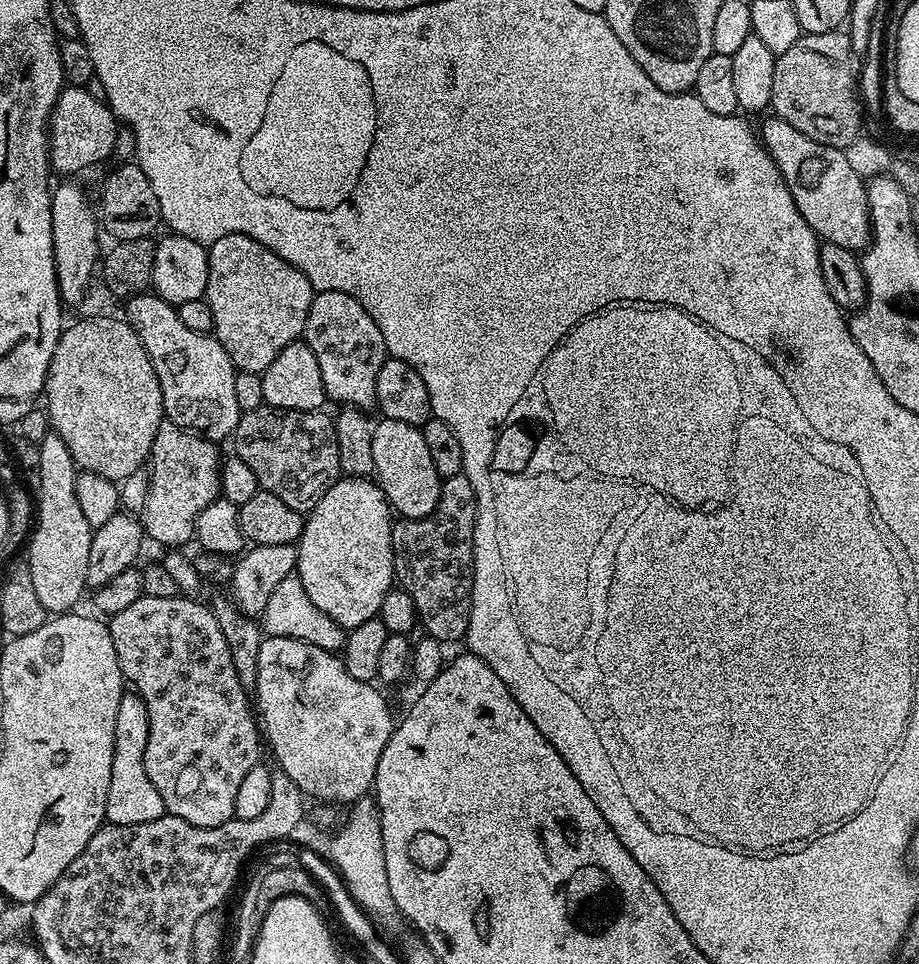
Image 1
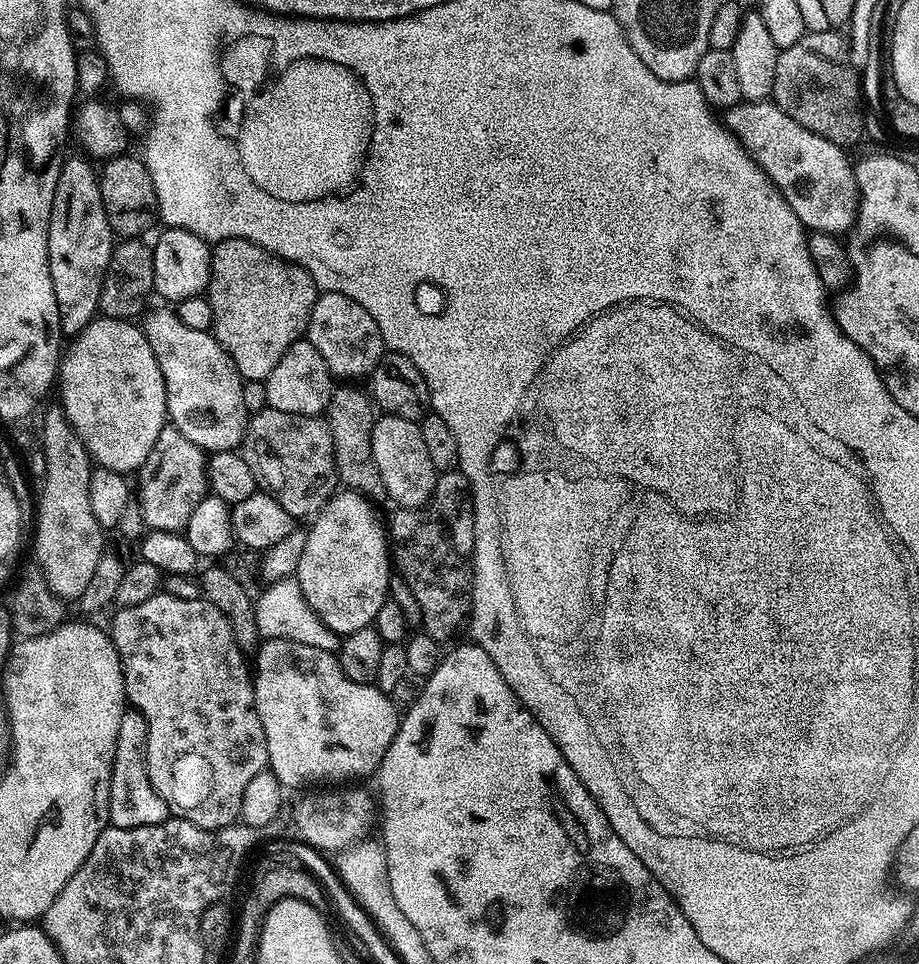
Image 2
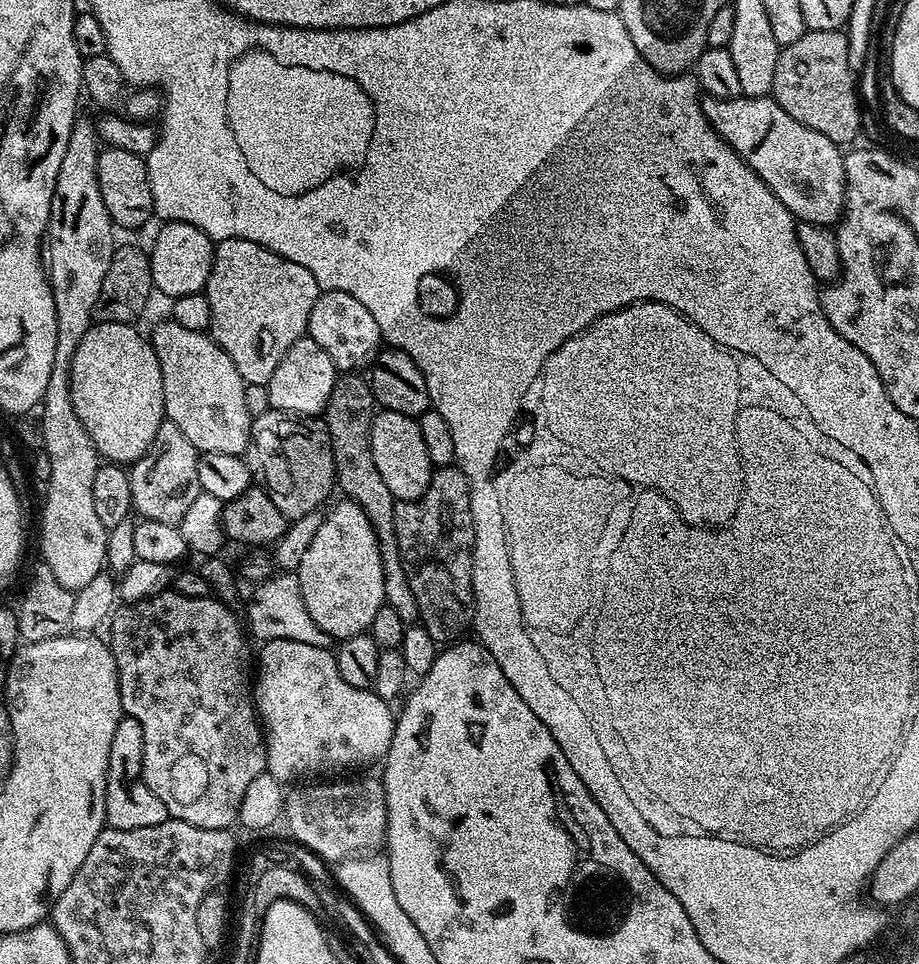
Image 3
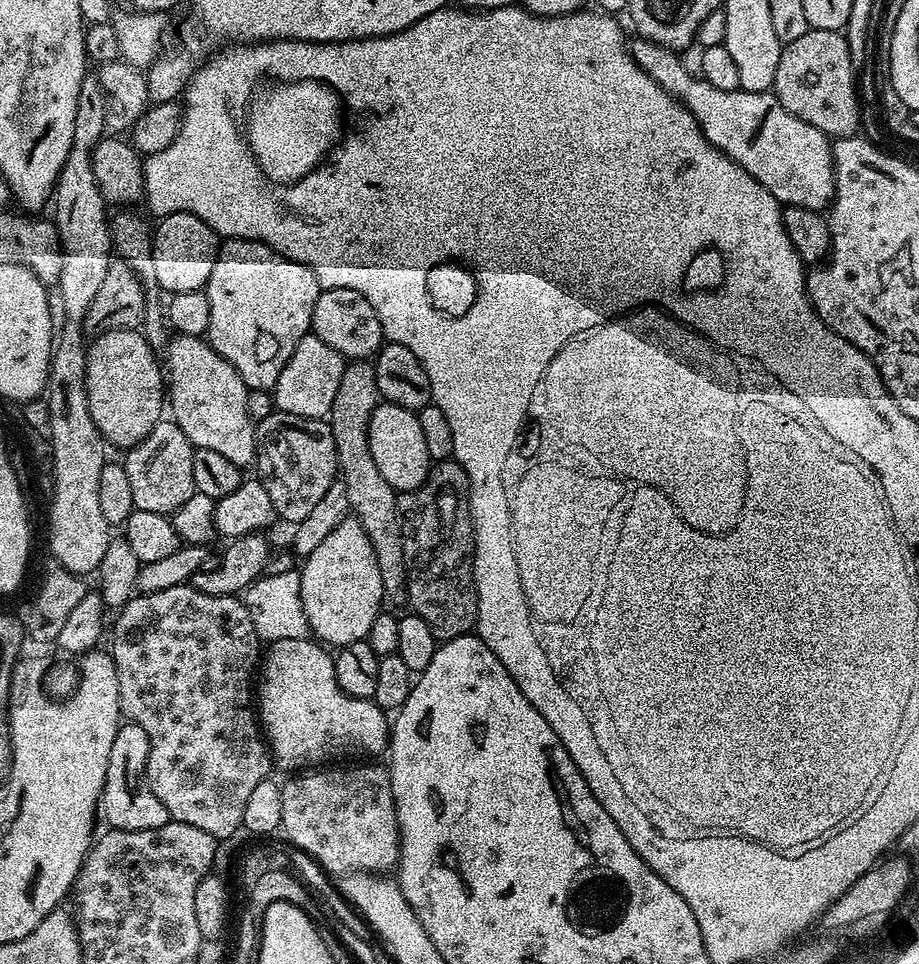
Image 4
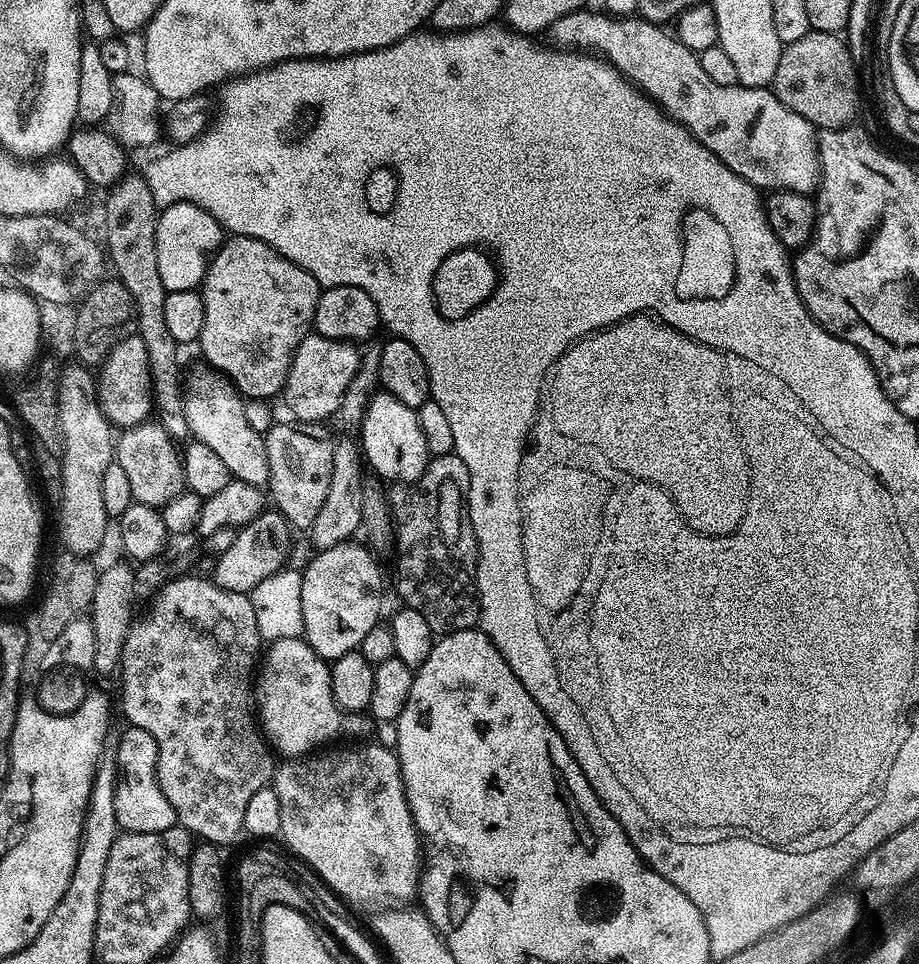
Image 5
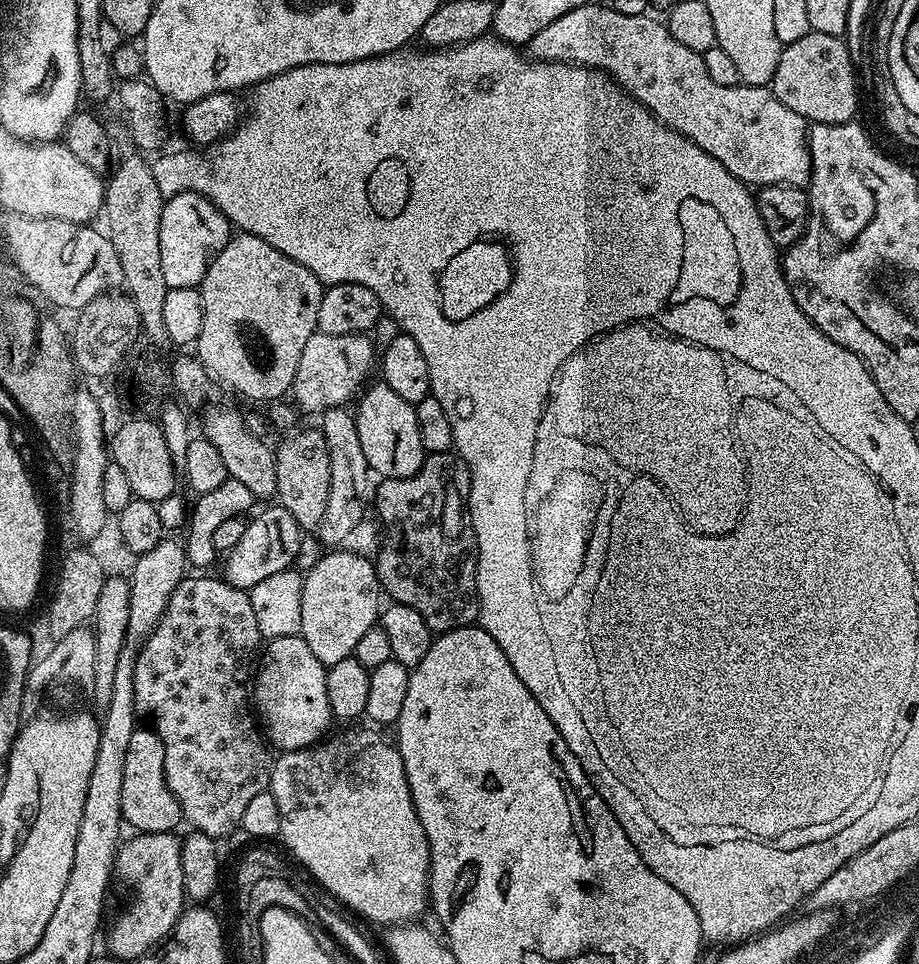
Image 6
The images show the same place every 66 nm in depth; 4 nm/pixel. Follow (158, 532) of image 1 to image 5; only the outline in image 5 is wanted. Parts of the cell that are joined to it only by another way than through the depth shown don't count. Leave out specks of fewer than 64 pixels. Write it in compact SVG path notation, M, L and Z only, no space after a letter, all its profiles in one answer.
M145 422L123 429L114 444L114 463L122 466L122 471L128 476L130 494L135 503L163 509L165 504L185 491L181 449L159 422Z

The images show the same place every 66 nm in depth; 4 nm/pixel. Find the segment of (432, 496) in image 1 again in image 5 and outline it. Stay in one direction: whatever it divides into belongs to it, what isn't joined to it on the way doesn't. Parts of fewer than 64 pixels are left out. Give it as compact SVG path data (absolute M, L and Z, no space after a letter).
M380 390L371 397L366 406L365 418L358 431L363 459L384 480L392 480L393 485L412 484L426 470L429 462L426 437L422 434L422 426L418 426L416 409L406 406L406 402L398 402L388 392Z

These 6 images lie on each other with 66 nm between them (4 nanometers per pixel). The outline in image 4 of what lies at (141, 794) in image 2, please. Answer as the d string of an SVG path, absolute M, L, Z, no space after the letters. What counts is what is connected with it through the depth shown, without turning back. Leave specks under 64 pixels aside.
M131 722L121 723L118 734L114 734L114 746L110 746L110 762L106 766L104 779L104 795L102 797L102 816L108 819L107 827L118 830L154 830L169 823L170 817L166 806L158 802L158 798L148 785L148 755L150 754L150 738L146 738L146 730Z

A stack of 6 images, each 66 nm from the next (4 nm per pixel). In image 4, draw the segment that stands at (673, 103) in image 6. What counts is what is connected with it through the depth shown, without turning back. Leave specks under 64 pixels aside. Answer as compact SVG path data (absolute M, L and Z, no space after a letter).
M643 38L633 39L630 44L632 57L635 58L640 68L662 86L662 90L670 93L674 99L679 100L685 108L691 110L702 134L718 150L722 150L746 174L750 174L781 205L802 206L806 210L820 212L827 209L832 203L832 196L836 193L836 175L832 169L832 146L829 137L825 136L814 126L802 122L802 118L794 118L786 106L771 91L766 92L731 92L730 90L714 90L710 82L706 82L695 71L692 72L679 60L677 53L670 48L663 48L654 42Z

